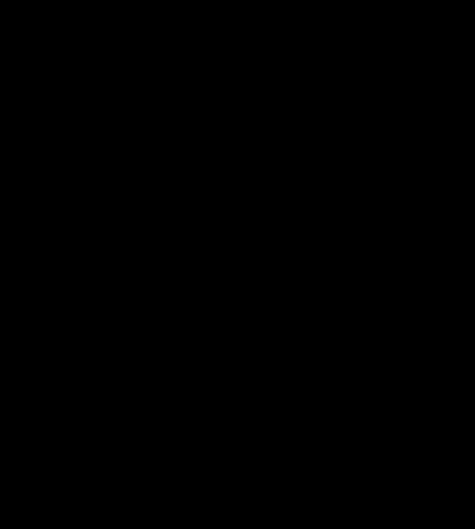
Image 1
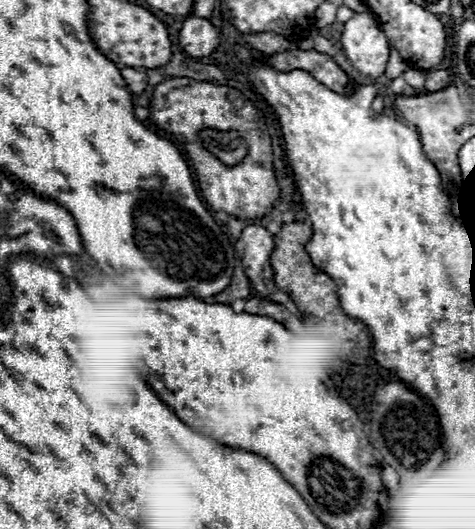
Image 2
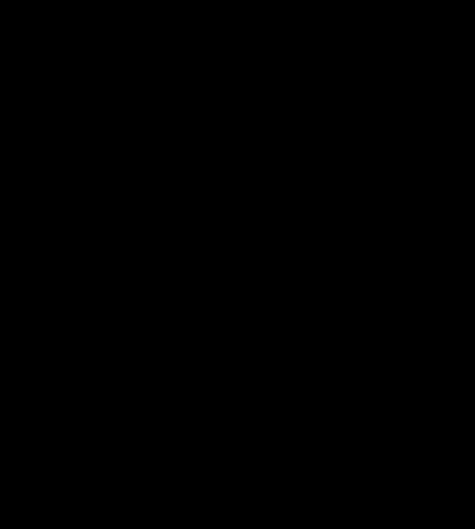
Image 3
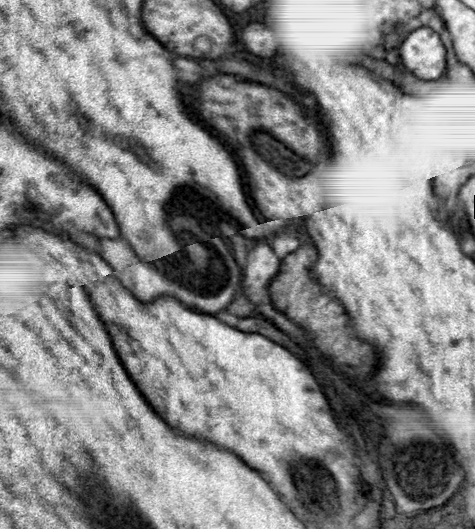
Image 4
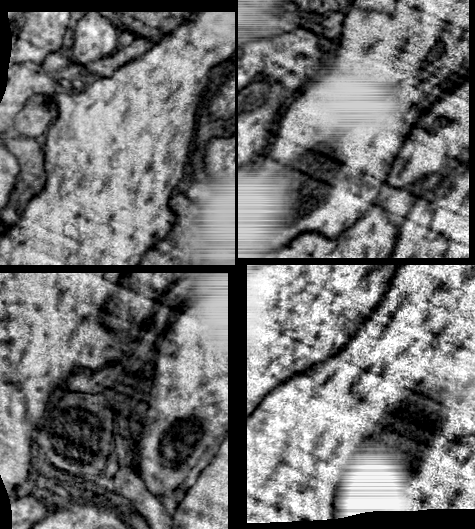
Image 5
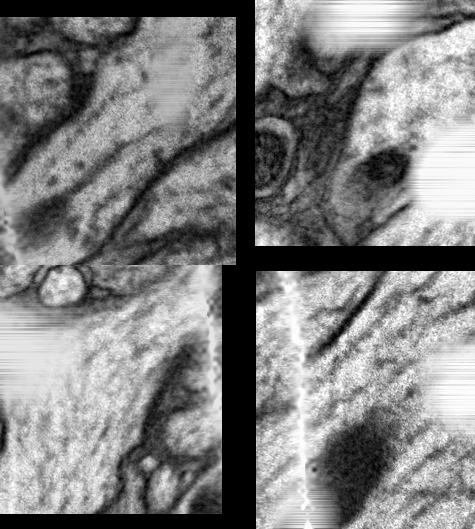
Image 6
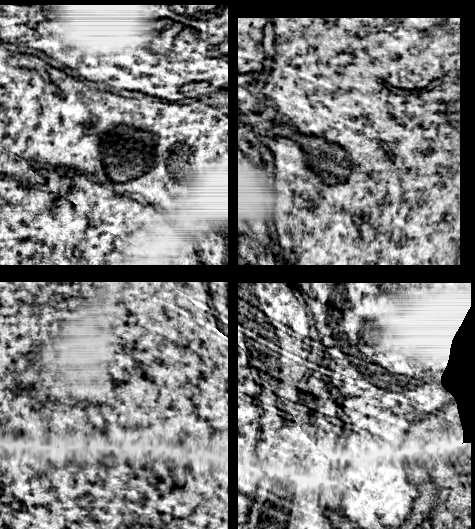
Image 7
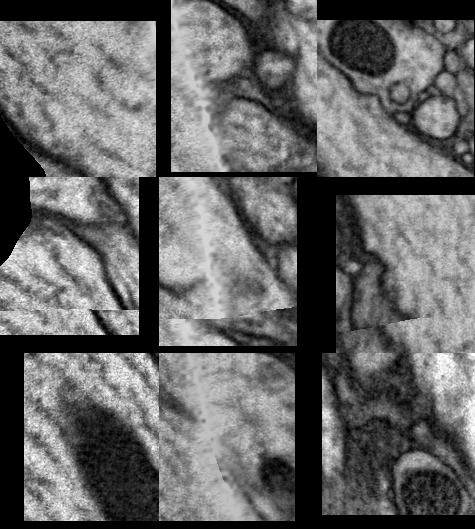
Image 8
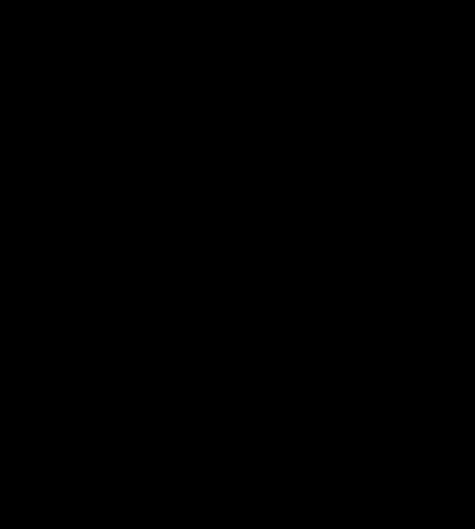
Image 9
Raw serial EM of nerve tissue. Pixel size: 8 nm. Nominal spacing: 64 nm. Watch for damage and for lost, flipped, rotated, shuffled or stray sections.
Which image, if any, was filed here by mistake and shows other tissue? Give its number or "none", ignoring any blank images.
7

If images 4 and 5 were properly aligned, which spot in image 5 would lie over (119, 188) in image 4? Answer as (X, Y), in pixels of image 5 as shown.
(385, 138)

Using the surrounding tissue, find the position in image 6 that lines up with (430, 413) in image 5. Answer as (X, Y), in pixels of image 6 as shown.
(367, 463)

